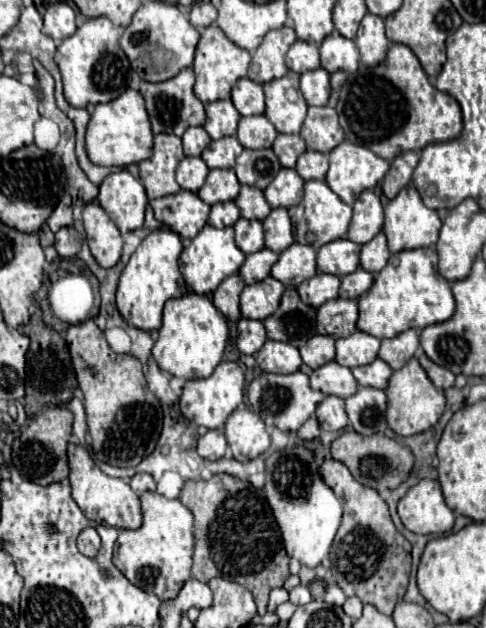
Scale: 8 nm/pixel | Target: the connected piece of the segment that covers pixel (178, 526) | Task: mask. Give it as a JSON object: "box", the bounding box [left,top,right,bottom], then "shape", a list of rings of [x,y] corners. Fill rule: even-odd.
{"box":[112,492,194,600],"shape":[[[144,492],[140,502],[144,514],[142,526],[138,530],[120,530],[112,562],[138,588],[156,594],[160,600],[170,600],[190,578],[194,548],[192,512],[180,500],[168,500],[158,492]]]}

